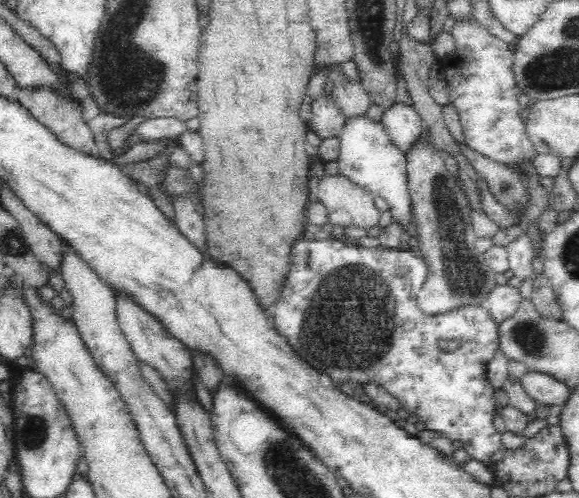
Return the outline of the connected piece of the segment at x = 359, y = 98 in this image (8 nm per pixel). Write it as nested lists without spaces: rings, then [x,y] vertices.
[[[339,68],[329,73],[328,80],[335,83],[333,96],[346,121],[366,117],[372,107],[372,99],[361,83],[351,83]]]

